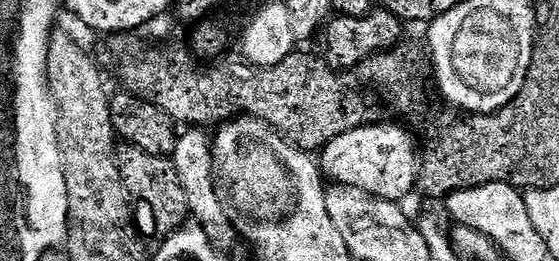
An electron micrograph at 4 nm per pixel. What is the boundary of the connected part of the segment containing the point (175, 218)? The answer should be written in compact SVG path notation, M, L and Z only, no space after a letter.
M131 149L127 165L122 166L123 179L133 202L134 222L144 238L166 239L183 228L189 217L186 193L177 167L171 159L149 155L140 149Z

